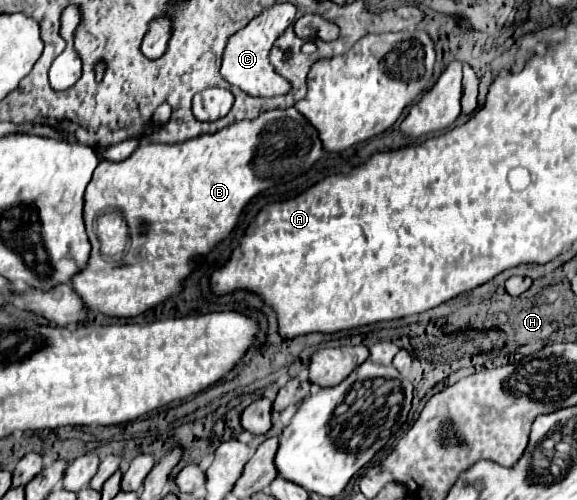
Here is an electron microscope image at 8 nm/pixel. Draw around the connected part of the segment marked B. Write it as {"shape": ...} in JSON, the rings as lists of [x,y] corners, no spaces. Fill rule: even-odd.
{"shape":[[[288,107],[264,111],[256,119],[242,119],[216,133],[192,137],[182,143],[146,143],[124,161],[102,159],[84,193],[84,221],[88,231],[92,231],[94,217],[102,209],[122,209],[132,231],[130,247],[122,259],[124,267],[118,267],[118,263],[104,263],[98,255],[98,247],[92,247],[86,267],[70,279],[70,287],[90,311],[108,317],[136,317],[144,313],[182,289],[182,281],[190,273],[190,257],[208,253],[220,239],[224,239],[238,223],[244,205],[254,195],[282,183],[292,171],[310,169],[322,153],[318,131],[294,107]]]}

